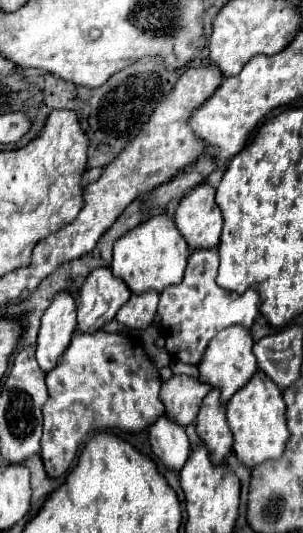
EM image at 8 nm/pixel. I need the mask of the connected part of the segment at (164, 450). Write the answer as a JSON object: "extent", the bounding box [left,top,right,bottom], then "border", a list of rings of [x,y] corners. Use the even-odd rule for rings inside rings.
{"extent":[149,415,191,471],"border":[[[165,415],[149,427],[149,443],[151,451],[171,471],[181,471],[181,467],[191,455],[191,445],[185,435],[185,429],[175,421],[169,421]]]}

